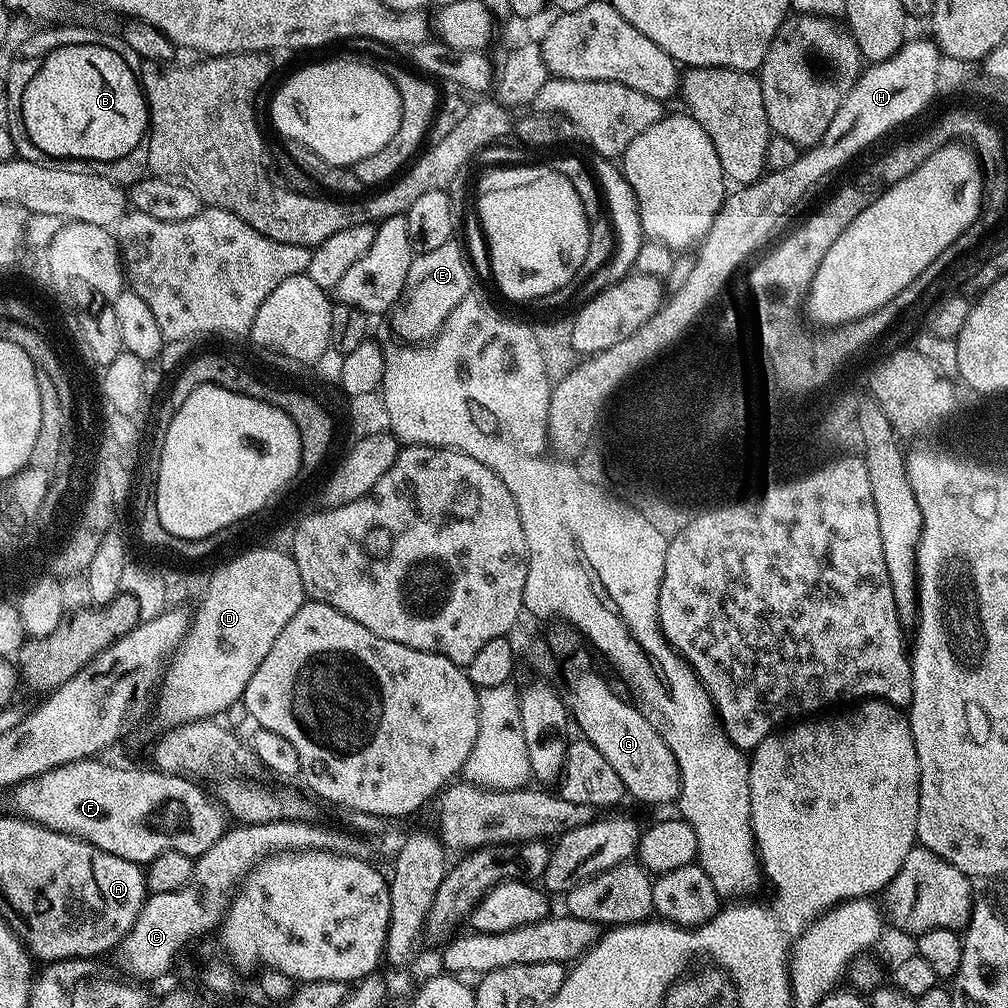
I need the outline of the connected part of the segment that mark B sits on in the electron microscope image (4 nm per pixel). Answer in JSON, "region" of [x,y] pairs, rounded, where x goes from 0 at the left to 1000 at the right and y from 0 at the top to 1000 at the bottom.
{"region":[[[102,42],[91,45],[65,45],[54,49],[39,61],[40,76],[33,80],[32,87],[26,89],[25,120],[26,126],[32,130],[32,140],[35,143],[40,143],[40,148],[47,149],[47,151],[61,151],[61,160],[116,159],[125,153],[129,153],[129,149],[133,149],[133,145],[137,145],[144,138],[147,130],[147,101],[143,98],[143,89],[139,85],[139,80],[133,67],[130,67],[113,49],[106,48],[106,46],[107,44]]]}

